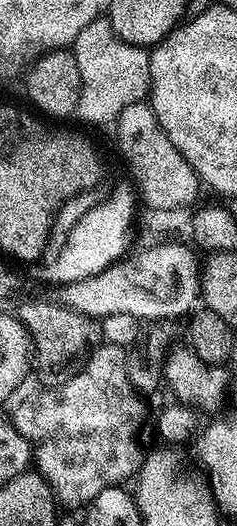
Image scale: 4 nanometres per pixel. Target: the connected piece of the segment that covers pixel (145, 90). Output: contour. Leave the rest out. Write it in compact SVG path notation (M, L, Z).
M102 16L91 20L83 32L75 39L71 47L71 53L79 64L79 76L81 77L81 99L77 102L76 117L90 122L93 126L101 126L104 122L116 123L118 116L127 108L127 104L146 101L149 93L149 50L144 46L127 44L111 28L108 17Z

